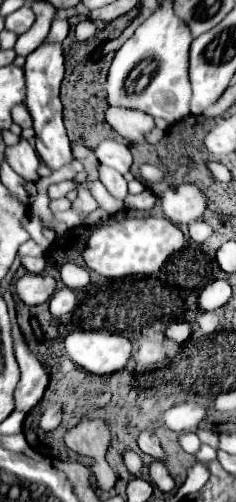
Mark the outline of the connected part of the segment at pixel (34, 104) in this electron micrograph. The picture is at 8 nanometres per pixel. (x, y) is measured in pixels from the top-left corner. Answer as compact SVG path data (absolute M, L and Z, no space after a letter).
M43 43L37 47L31 55L27 55L25 63L25 83L27 83L27 97L25 97L25 107L31 113L33 119L33 129L35 129L35 151L47 163L53 171L63 167L65 163L71 161L71 151L69 151L69 139L63 127L63 105L59 99L59 85L63 79L63 49L61 45L49 45Z

